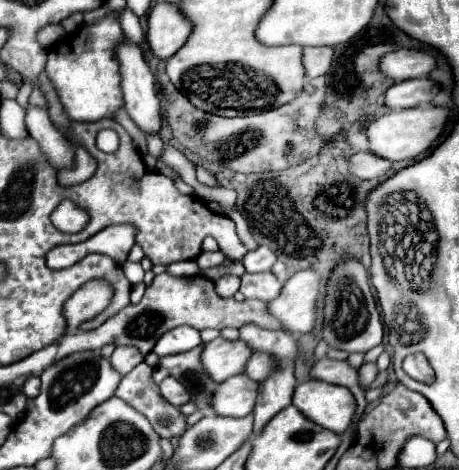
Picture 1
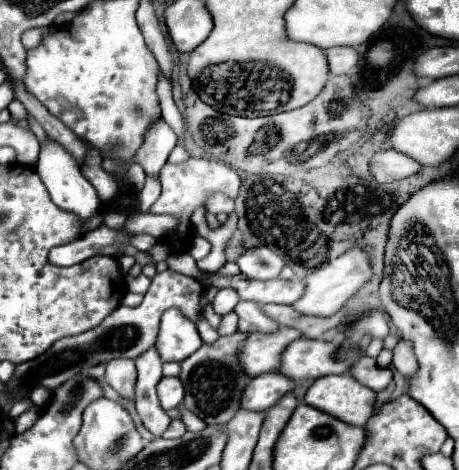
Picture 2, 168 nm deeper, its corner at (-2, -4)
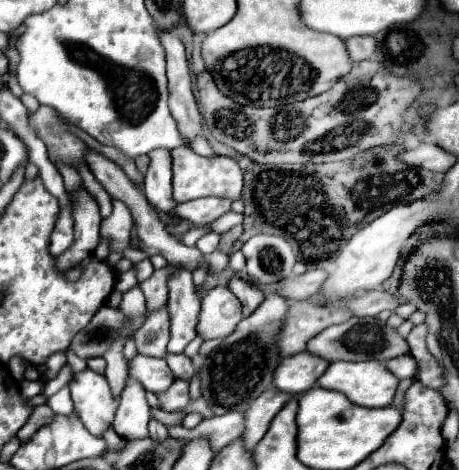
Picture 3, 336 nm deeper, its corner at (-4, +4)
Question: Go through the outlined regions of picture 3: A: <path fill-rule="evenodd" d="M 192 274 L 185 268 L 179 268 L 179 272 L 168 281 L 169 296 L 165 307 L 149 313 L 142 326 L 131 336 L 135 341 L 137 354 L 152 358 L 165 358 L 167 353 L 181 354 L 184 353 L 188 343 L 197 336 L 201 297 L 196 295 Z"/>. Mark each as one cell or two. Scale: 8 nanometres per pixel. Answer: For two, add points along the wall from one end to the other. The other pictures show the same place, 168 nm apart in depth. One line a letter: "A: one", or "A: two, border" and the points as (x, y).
A: two, border (166, 306), (169, 321), (167, 352)

